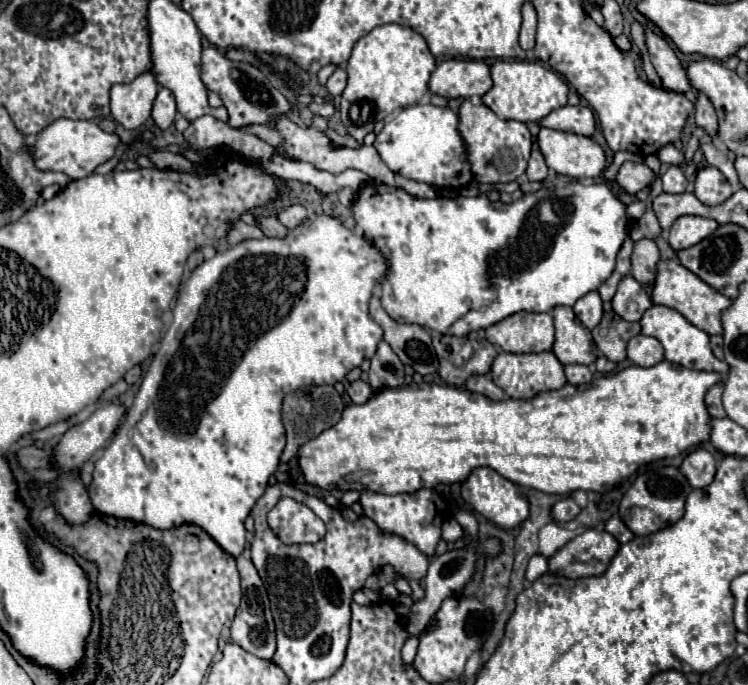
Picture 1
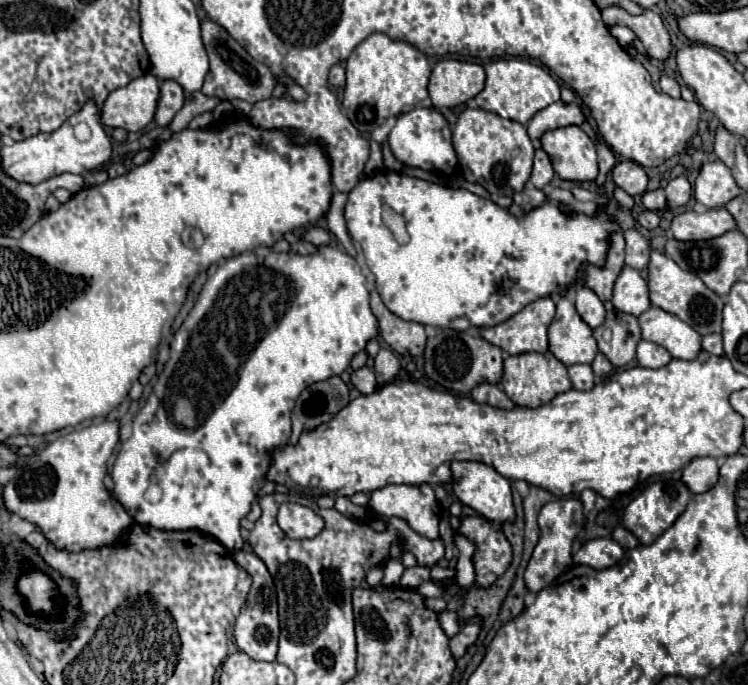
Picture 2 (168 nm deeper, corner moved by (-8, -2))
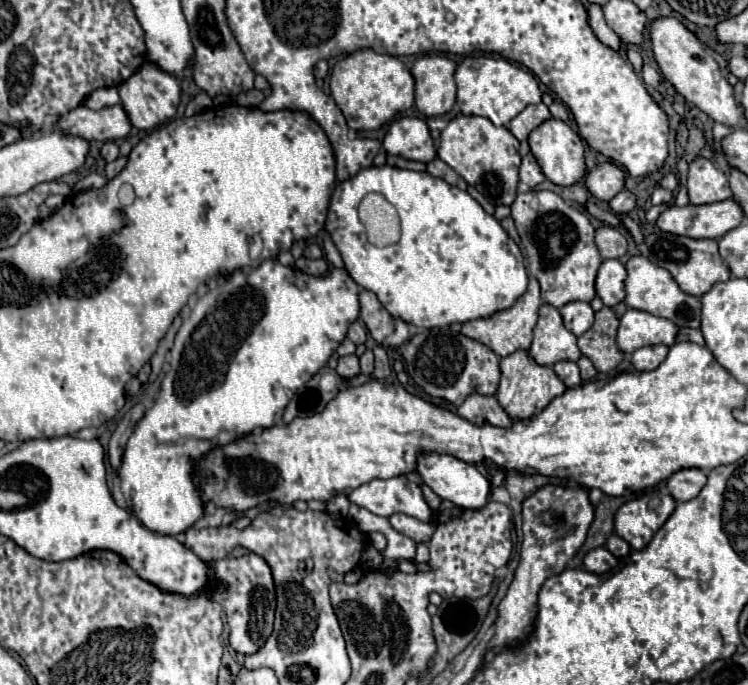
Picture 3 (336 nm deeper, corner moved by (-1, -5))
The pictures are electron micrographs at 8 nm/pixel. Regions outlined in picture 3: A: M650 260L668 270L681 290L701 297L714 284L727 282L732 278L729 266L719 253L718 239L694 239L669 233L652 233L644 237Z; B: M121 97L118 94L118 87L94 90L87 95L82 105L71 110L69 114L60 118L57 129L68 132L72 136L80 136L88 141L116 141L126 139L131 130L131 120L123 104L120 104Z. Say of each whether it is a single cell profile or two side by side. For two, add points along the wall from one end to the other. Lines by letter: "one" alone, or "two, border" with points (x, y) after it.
A: one
B: two, border (119, 103), (99, 108), (90, 108), (84, 104), (82, 105)

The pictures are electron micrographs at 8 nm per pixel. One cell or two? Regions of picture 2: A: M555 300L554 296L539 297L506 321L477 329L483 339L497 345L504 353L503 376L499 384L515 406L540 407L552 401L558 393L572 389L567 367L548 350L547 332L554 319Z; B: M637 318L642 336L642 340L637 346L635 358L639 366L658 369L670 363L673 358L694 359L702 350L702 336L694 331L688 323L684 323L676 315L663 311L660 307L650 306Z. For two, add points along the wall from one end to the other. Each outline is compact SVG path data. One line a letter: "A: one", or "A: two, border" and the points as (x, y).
A: two, border (548, 350), (544, 352), (530, 350), (504, 355)
B: two, border (642, 340), (650, 340), (663, 346), (673, 357)

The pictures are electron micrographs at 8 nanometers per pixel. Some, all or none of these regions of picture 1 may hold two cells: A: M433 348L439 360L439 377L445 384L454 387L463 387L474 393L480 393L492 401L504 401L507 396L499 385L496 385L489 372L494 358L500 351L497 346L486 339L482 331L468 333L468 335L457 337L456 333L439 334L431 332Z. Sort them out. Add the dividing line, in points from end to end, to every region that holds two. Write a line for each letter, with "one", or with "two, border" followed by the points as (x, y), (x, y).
A: two, border (488, 374), (472, 374), (465, 381), (465, 385)

